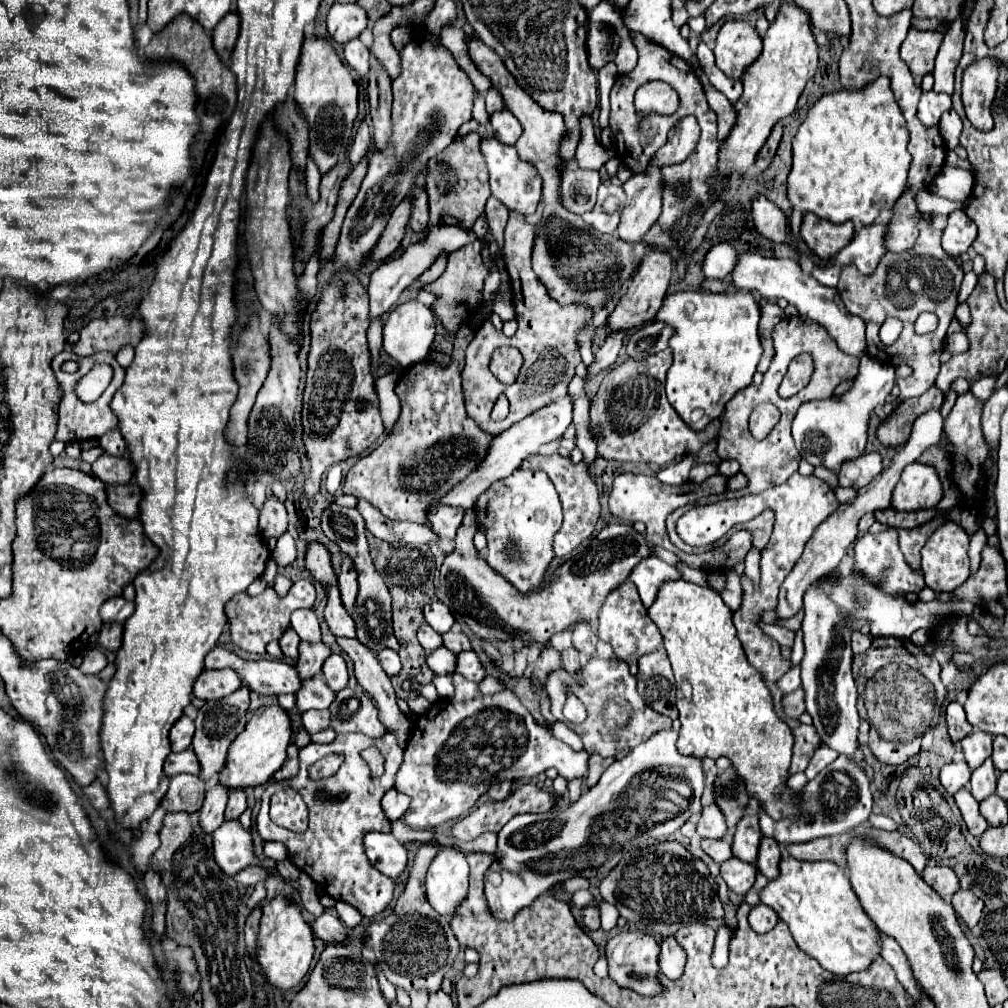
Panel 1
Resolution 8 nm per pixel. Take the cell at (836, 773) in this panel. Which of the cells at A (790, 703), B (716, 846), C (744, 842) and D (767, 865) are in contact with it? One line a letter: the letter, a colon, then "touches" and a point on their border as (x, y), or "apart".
A: apart
B: apart
C: touches (759, 824)
D: touches (776, 842)

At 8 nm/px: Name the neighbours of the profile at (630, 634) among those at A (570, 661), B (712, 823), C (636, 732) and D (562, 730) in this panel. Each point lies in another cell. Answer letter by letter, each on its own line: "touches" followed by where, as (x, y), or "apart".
A: apart
B: apart
C: touches (627, 665)
D: apart

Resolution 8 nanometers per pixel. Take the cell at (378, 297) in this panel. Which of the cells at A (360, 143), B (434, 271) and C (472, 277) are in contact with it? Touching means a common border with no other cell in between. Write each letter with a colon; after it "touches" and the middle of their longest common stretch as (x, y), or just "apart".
A: apart
B: touches (432, 264)
C: touches (463, 246)

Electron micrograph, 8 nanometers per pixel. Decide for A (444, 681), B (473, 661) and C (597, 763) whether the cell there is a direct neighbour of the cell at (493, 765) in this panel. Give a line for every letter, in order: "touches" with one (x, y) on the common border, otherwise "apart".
A: touches (454, 690)
B: touches (466, 678)
C: touches (587, 767)

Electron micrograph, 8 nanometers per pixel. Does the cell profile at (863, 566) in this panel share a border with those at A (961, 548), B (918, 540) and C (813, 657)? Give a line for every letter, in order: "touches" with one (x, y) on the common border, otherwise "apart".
A: touches (923, 576)
B: touches (903, 554)
C: touches (878, 588)

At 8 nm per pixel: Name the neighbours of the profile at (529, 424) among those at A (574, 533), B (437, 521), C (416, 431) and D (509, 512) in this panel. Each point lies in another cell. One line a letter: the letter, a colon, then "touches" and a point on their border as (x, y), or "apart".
A: touches (546, 454)
B: touches (448, 505)
C: touches (463, 478)
D: touches (493, 482)

